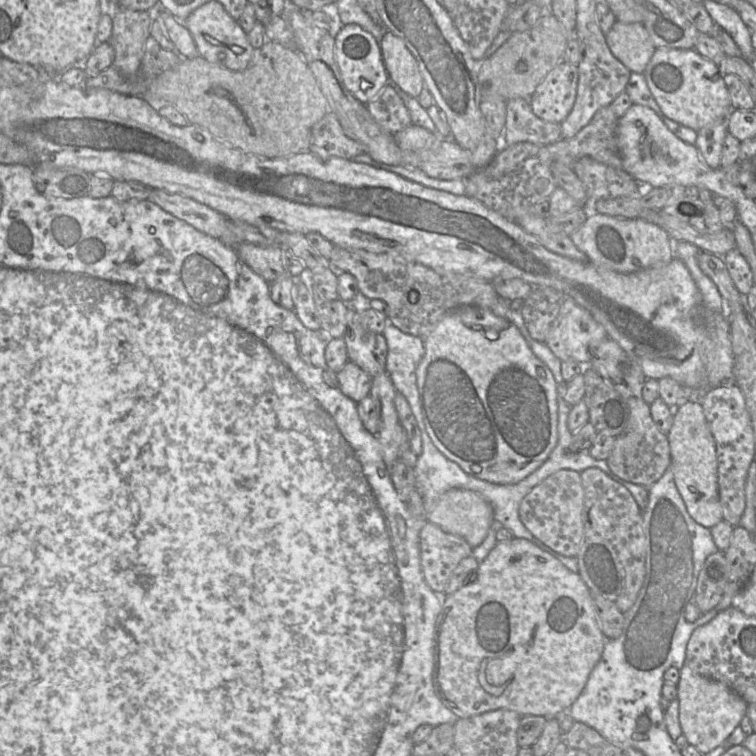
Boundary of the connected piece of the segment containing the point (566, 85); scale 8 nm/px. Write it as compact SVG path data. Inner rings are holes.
M559 62L529 98L533 113L546 122L560 124L574 106L578 80L577 65Z

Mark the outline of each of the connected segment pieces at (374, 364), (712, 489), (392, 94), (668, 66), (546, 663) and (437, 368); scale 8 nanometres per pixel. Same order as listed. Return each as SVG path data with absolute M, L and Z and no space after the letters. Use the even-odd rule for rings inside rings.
M349 311L344 337L348 361L362 368L370 377L386 370L387 342L382 333L374 333L361 323L361 313Z
M700 400L686 401L673 409L673 423L667 436L675 485L689 515L698 524L710 529L723 520L715 441Z
M388 83L366 106L376 123L389 134L412 124L409 111L392 83Z
M656 48L643 74L654 100L669 119L696 132L728 120L732 106L724 75L695 49Z
M512 537L512 539L508 541L498 542L495 545L495 547L491 550L491 552L488 554L488 556L479 563L479 566L473 577L470 578L466 583L464 583L457 591L455 591L450 595L442 595L442 607L436 628L436 669L434 674L434 686L443 704L451 712L453 712L459 719L469 718L492 710L510 710L516 712L521 717L522 716L542 716L545 718L557 717L561 712L568 712L570 706L576 701L576 699L581 694L582 690L584 689L587 683L591 671L598 663L602 655L606 640L607 640L606 637L603 635L602 631L599 628L599 622L593 604L592 593L585 584L585 582L583 581L583 579L581 578L581 576L579 575L579 573L570 571L557 558L543 551L532 542L526 539Z
M468 305L445 314L423 338L423 342L424 355L416 369L417 386L426 430L436 448L467 474L495 484L517 483L538 469L558 442L558 383L548 366L531 350L519 329L507 319L494 314L491 309Z

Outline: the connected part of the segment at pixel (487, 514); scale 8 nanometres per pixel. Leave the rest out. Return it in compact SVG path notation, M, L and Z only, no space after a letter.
M454 488L443 493L428 510L427 520L444 532L463 538L471 548L483 543L494 521L493 510L486 499L476 492Z

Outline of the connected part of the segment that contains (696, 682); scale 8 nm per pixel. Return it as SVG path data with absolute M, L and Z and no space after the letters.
M686 662L680 669L677 688L682 734L701 754L723 744L746 715L748 703L740 695L722 682L699 675Z

